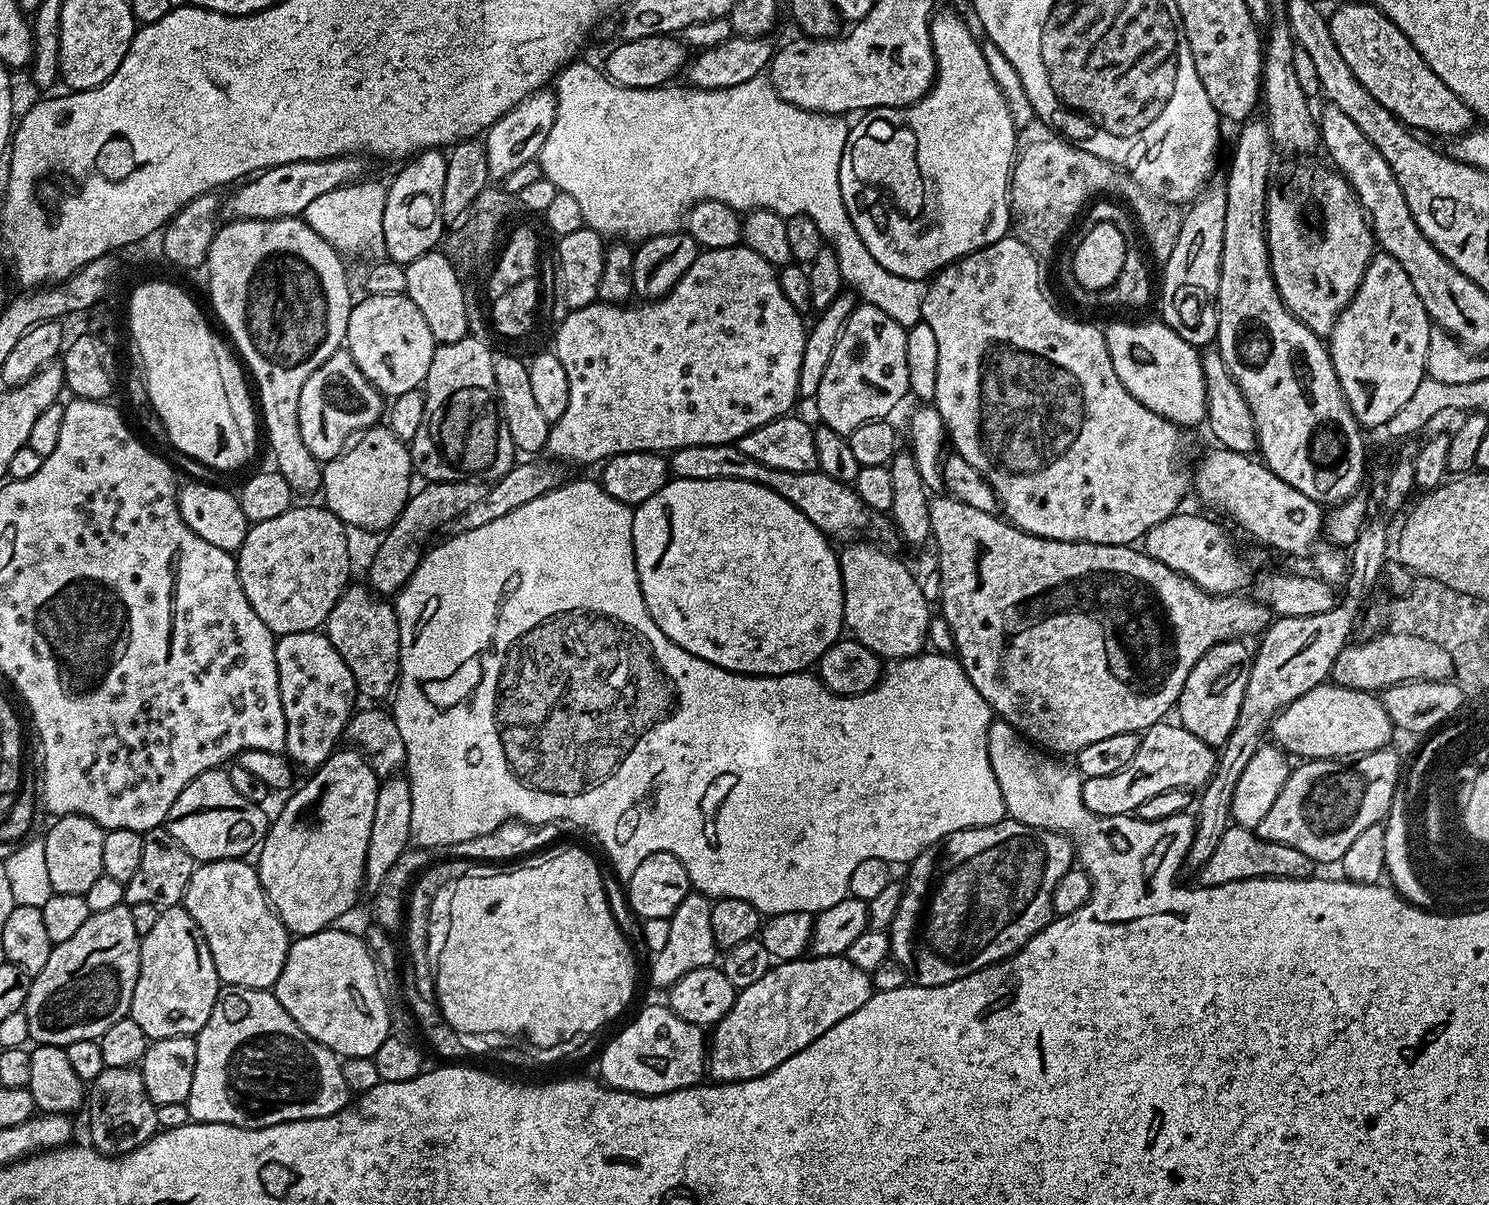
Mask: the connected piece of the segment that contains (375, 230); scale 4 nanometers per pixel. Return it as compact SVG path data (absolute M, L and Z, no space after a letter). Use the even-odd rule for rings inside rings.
M361 179L359 182L345 184L342 188L330 190L330 194L322 194L322 198L314 198L314 202L310 202L310 206L306 206L302 219L308 223L310 230L314 230L314 234L318 234L322 238L326 238L326 242L330 242L330 246L334 246L337 252L347 254L347 252L364 252L367 248L379 249L384 243L382 238L382 214L386 210L386 194L387 187L376 180Z

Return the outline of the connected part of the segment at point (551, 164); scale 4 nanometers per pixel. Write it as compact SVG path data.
M577 59L571 64L565 64L562 69L564 76L564 96L562 92L562 126L554 127L550 130L546 142L542 142L542 150L539 154L540 169L544 171L544 176L550 182L554 182L557 192L571 194L578 201L578 206L582 210L582 218L585 225L593 228L605 238L619 238L624 242L639 242L649 240L658 234L670 234L681 227L682 221L687 217L694 205L703 200L717 200L723 204L729 204L731 208L737 210L755 210L765 208L771 212L785 218L790 216L809 216L818 226L818 230L825 238L830 238L831 247L834 249L836 257L840 259L840 269L845 281L856 283L858 291L864 295L863 299L869 304L878 306L894 322L901 324L906 330L913 328L915 324L922 320L922 302L926 291L925 285L919 280L903 280L900 276L895 276L886 271L866 250L862 238L854 230L854 226L848 217L846 206L842 202L842 190L838 182L840 173L840 163L844 149L848 147L848 133L850 124L843 115L825 114L823 112L806 112L783 100L774 90L771 79L763 75L750 78L750 82L738 82L738 86L729 88L694 88L683 86L684 88L672 88L676 86L665 86L663 88L627 88L618 86L607 76L603 75L599 67L596 68L586 61Z

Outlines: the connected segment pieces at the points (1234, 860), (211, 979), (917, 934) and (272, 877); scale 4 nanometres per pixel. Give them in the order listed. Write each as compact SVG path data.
M1232 824L1221 837L1210 860L1199 871L1198 877L1203 887L1242 880L1307 880L1317 868L1316 861L1302 854L1302 850L1294 850L1294 846L1286 846L1282 842L1270 842L1253 829Z
M184 907L165 908L157 916L160 917L149 926L148 933L143 933L140 942L140 969L138 982L134 982L130 1018L142 1026L149 1041L179 1036L195 1037L202 1026L206 1026L206 1018L210 1018L210 1010L214 1010L214 1002L220 993L222 985L218 970L214 970L214 958L210 958L210 946L206 946L202 930L198 930L198 922L190 918Z
M1011 818L999 820L997 824L991 824L990 826L958 830L954 834L950 834L947 840L935 849L935 852L936 860L932 860L933 853L927 851L911 861L910 867L907 869L907 871L909 870L908 880L903 881L902 902L898 906L898 914L894 914L894 922L890 929L892 937L891 959L902 962L909 981L922 988L942 986L954 982L958 978L966 978L978 970L989 968L992 964L997 964L1000 960L1007 960L1015 952L1019 952L1026 946L1026 942L1030 942L1030 938L1034 938L1034 934L1041 932L1053 920L1052 895L1054 894L1054 886L1058 886L1062 874L1066 874L1074 867L1074 845L1069 837L1045 828L1026 826L1022 822Z
M347 747L334 751L300 789L297 787L291 793L293 796L274 816L258 849L260 861L255 861L254 867L262 890L278 919L296 936L309 936L335 925L339 921L336 919L355 902L360 884L362 888L365 883L366 850L370 846L370 825L374 823L374 802L378 802L380 780L364 753Z

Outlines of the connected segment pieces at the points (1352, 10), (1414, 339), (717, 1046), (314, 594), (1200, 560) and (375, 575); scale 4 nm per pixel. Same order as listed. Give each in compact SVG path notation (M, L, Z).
M1370 2L1344 4L1336 13L1328 16L1328 25L1334 46L1338 46L1342 58L1346 58L1346 66L1354 70L1354 78L1358 78L1358 82L1362 82L1362 86L1366 86L1366 90L1370 90L1370 94L1374 94L1374 98L1378 98L1378 102L1382 102L1382 106L1386 106L1386 110L1390 110L1401 124L1421 133L1433 132L1436 136L1448 136L1447 138L1463 136L1472 131L1472 108L1466 106L1466 102L1462 102L1462 98L1458 98L1458 94L1454 94L1454 90L1450 90L1450 86L1446 86L1442 78L1434 74L1434 70L1430 70L1422 54L1414 50L1410 38L1406 38L1406 34L1402 34L1402 30L1398 30L1398 26L1394 26L1394 22L1390 22L1390 18L1382 14L1382 10L1378 10Z
M1373 255L1372 261L1366 266L1366 274L1353 294L1349 304L1340 311L1340 317L1334 322L1332 331L1326 337L1326 347L1336 377L1340 383L1342 394L1346 398L1348 408L1354 418L1365 429L1383 429L1406 406L1406 402L1418 390L1425 380L1427 366L1427 348L1430 346L1430 334L1434 325L1429 320L1414 285L1406 278L1406 270L1398 266L1393 256Z
M809 955L799 960L777 963L763 978L758 978L758 982L739 989L734 1006L730 1006L730 1010L711 1029L710 1043L706 1048L707 1075L717 1084L733 1084L766 1075L782 1066L786 1058L810 1046L810 1042L826 1034L826 1030L842 1022L842 1018L854 1014L854 1010L861 1008L872 997L873 991L871 975L858 970L847 955Z
M326 506L320 508L287 508L278 518L252 524L239 552L235 553L236 573L242 590L254 606L254 614L266 622L277 637L299 632L317 631L327 620L330 610L344 593L348 577L349 529Z
M1181 510L1164 520L1163 532L1164 553L1159 553L1158 559L1170 566L1170 570L1193 580L1199 588L1205 588L1213 596L1230 596L1244 590L1248 583L1248 587L1253 583L1251 562L1240 556L1231 538L1214 521Z
M438 480L423 485L425 488L413 491L408 497L408 503L400 511L400 516L391 528L383 533L384 541L368 568L368 580L371 591L376 594L395 594L404 587L404 583L411 578L414 570L422 559L420 547L424 539L431 532L436 532L440 527L451 525L470 506L475 506L486 495L489 485L483 480Z

